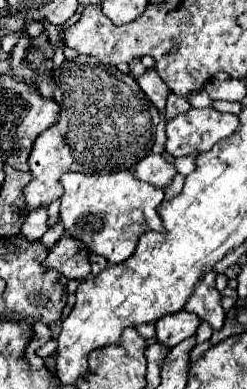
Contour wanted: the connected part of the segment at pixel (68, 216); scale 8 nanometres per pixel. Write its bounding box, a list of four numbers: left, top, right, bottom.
[59,170,166,264]

